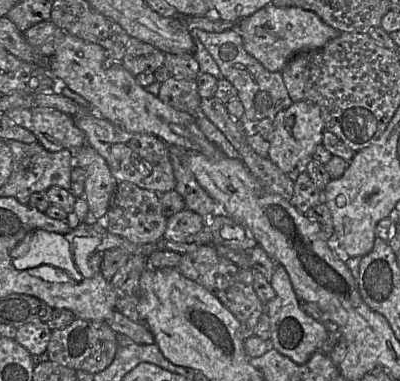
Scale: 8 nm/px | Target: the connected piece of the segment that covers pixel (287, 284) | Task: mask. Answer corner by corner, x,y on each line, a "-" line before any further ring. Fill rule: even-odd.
275,264
270,284
275,291
275,297
265,306
265,313
268,315
270,322
269,343
272,348
287,356
296,364
303,365
314,353
320,351
325,341
329,339
328,325
313,319
304,312
289,275
282,265

